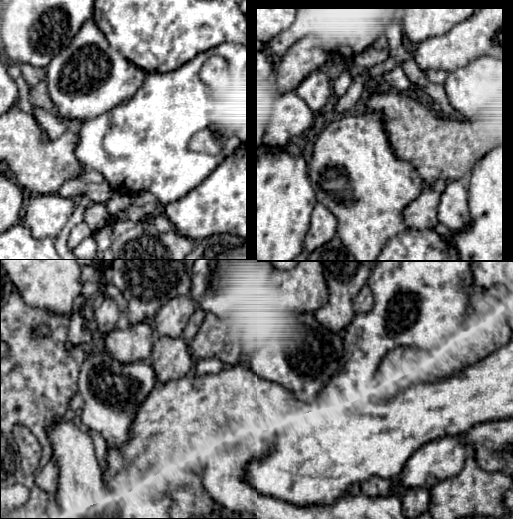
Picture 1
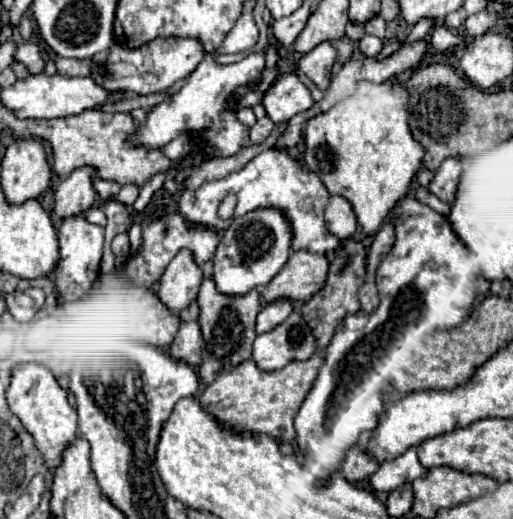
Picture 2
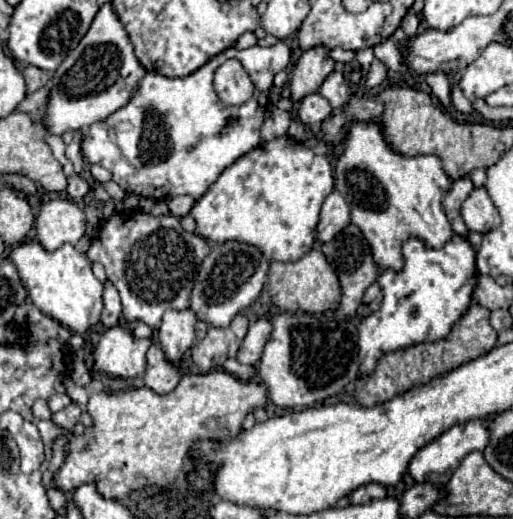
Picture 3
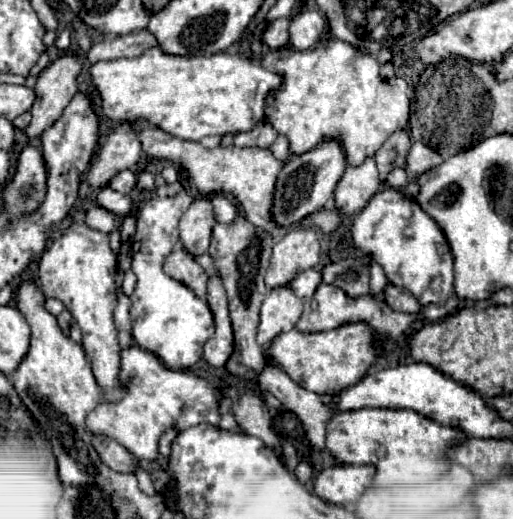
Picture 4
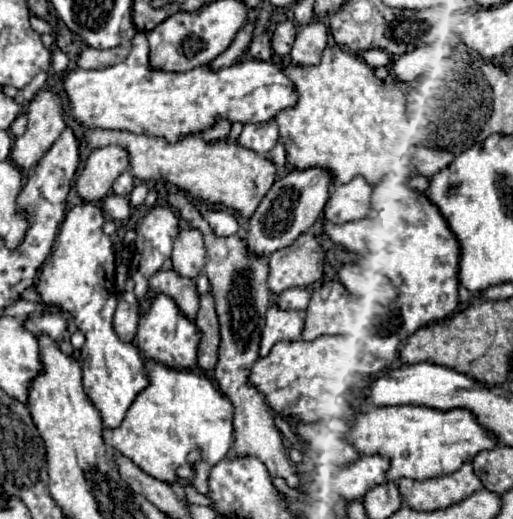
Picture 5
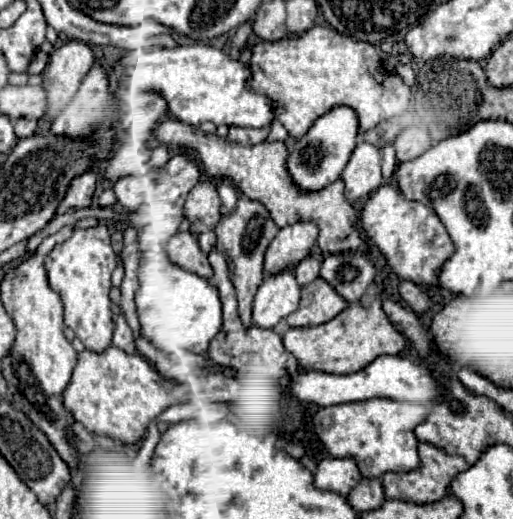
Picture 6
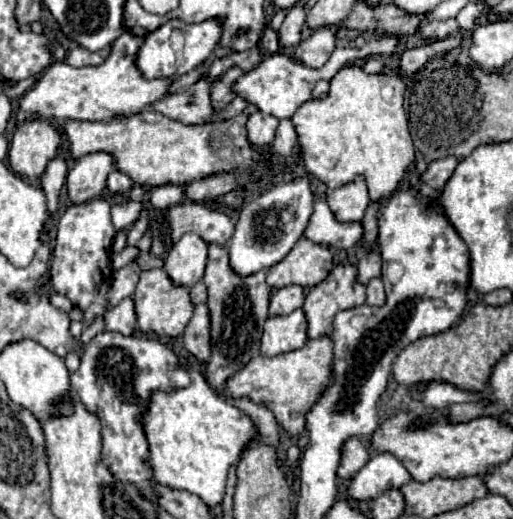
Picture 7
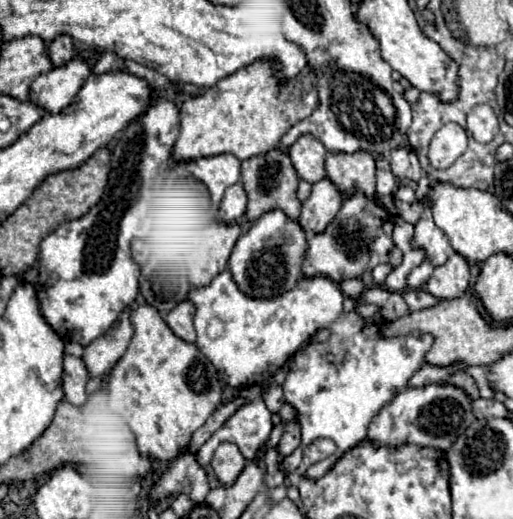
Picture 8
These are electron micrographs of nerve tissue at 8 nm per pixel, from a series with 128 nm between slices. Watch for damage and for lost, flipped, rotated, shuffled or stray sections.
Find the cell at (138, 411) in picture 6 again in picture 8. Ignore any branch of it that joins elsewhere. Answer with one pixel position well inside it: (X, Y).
(164, 22)

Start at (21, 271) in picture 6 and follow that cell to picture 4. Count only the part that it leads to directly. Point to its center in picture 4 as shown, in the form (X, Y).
(55, 381)

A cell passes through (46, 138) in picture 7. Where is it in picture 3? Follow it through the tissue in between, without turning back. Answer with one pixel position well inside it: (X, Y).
(13, 220)

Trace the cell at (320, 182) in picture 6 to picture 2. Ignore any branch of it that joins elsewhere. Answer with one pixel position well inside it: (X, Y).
(255, 249)

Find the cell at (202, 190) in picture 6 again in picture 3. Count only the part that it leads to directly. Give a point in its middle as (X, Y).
(177, 334)

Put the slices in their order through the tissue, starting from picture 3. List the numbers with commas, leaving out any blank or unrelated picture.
3, 1, 8, 2, 7, 5, 4, 6

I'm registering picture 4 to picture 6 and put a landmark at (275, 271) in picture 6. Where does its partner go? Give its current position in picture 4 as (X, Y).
(276, 278)

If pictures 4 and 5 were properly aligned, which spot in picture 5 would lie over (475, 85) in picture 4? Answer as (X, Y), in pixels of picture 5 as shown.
(476, 79)

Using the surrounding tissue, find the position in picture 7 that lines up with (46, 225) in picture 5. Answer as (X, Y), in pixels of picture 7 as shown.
(47, 219)

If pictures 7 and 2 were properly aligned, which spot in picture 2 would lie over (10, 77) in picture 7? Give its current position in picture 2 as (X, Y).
(6, 82)

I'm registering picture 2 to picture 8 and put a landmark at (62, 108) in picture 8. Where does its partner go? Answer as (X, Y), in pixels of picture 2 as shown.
(418, 444)

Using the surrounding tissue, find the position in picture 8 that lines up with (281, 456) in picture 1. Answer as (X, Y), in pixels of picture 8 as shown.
(196, 69)

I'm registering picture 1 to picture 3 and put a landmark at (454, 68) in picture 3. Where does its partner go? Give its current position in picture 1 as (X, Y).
(436, 80)

